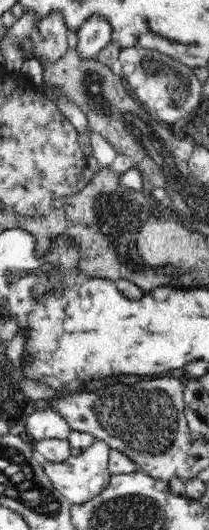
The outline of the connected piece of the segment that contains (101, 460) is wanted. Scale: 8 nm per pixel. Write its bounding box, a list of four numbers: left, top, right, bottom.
[41,438,112,504]

